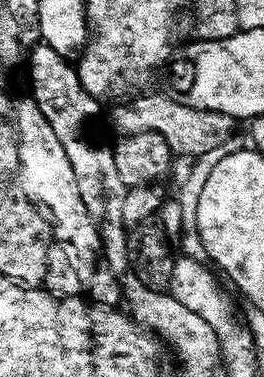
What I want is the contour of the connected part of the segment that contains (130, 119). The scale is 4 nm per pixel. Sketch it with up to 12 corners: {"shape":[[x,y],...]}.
{"shape":[[148,93],[112,113],[117,134],[158,131],[173,154],[209,156],[235,118]]}

